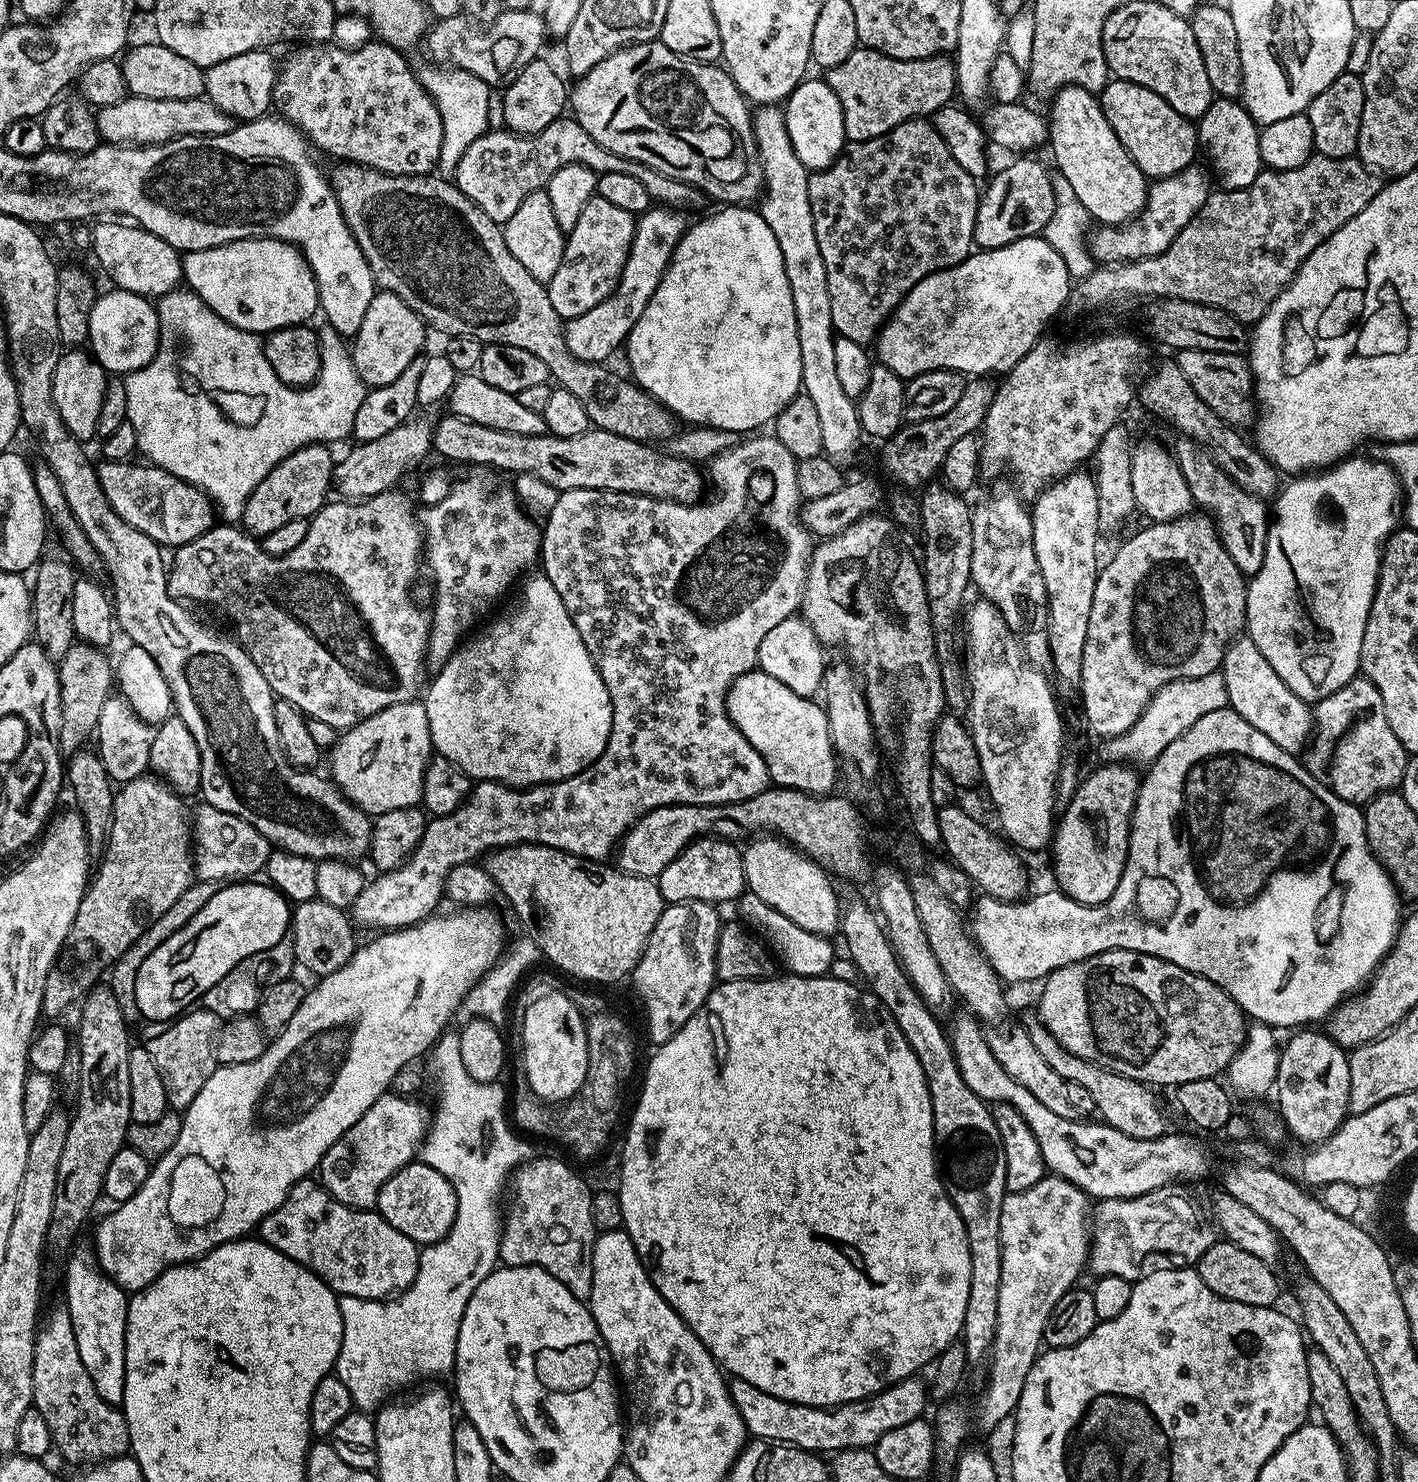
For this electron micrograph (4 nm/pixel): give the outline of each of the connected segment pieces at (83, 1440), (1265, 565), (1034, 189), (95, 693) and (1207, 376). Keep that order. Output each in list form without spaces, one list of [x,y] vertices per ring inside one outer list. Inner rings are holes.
[[[60,1306],[47,1316],[48,1313],[36,1330],[32,1403],[46,1418],[55,1451],[79,1466],[125,1455],[132,1446],[128,1423],[117,1405],[106,1403],[102,1394],[94,1390],[94,1382],[90,1382],[90,1374],[86,1374],[86,1366],[82,1366],[78,1354],[78,1338],[74,1338],[67,1307]]]
[[[1353,454],[1338,464],[1332,465],[1327,470],[1317,470],[1311,474],[1300,474],[1283,485],[1274,497],[1276,509],[1270,512],[1270,523],[1268,525],[1268,537],[1266,538],[1266,556],[1262,558],[1262,568],[1258,574],[1254,574],[1248,581],[1248,593],[1246,594],[1246,632],[1251,636],[1253,642],[1262,650],[1266,662],[1274,666],[1274,674],[1290,686],[1290,690],[1298,698],[1306,702],[1315,702],[1334,694],[1346,682],[1357,679],[1361,671],[1360,651],[1362,650],[1362,638],[1366,630],[1366,622],[1370,614],[1370,606],[1374,602],[1376,583],[1380,577],[1380,554],[1384,547],[1384,541],[1396,531],[1398,527],[1398,505],[1402,500],[1402,489],[1400,479],[1392,471],[1389,464],[1383,459],[1376,461],[1363,460],[1360,454]]]
[[[1034,158],[1013,159],[1016,160],[1013,164],[1006,165],[996,177],[993,175],[987,181],[988,185],[983,185],[972,235],[977,249],[997,248],[1027,236],[1039,236],[1046,222],[1050,222],[1050,214],[1056,205],[1052,189],[1053,173],[1030,159]]]
[[[75,642],[58,662],[60,673],[60,705],[58,709],[58,741],[61,753],[79,752],[99,726],[102,706],[113,695],[114,664],[108,661],[109,653],[92,644]]]
[[[1181,348],[1175,353],[1174,362],[1186,374],[1186,382],[1194,388],[1194,394],[1218,414],[1227,424],[1251,425],[1254,420],[1254,385],[1248,361],[1240,354],[1222,354],[1210,350],[1190,350]]]

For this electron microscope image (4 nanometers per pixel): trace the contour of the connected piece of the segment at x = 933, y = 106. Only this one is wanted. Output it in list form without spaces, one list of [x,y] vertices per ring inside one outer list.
[[[858,46],[846,62],[827,69],[826,79],[842,106],[844,135],[849,141],[878,138],[907,120],[931,117],[957,95],[956,65],[947,55],[903,60]]]

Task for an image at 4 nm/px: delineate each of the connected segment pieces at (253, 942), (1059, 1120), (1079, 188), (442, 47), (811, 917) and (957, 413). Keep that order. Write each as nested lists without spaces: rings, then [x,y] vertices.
[[[228,882],[220,888],[184,925],[181,926],[177,932],[172,932],[144,961],[140,964],[140,969],[136,972],[136,981],[132,984],[132,996],[136,999],[136,1008],[145,1016],[148,1020],[164,1020],[160,1022],[171,1022],[181,1015],[185,1010],[191,1009],[193,1005],[197,1003],[196,1000],[199,996],[207,997],[209,993],[213,991],[212,987],[219,985],[221,982],[227,980],[230,970],[240,967],[240,963],[243,960],[248,960],[252,956],[260,956],[266,950],[270,950],[270,946],[274,946],[281,940],[282,937],[289,935],[290,932],[290,904],[285,897],[281,896],[275,888],[269,886],[267,883],[261,882],[261,884],[252,884],[256,882]]]
[[[963,1015],[953,1022],[952,1028],[950,1026],[950,1039],[966,1086],[989,1105],[1009,1104],[1026,1118],[1026,1126],[1030,1126],[1034,1138],[1038,1138],[1038,1150],[1042,1150],[1045,1169],[1051,1175],[1066,1178],[1066,1182],[1078,1186],[1089,1198],[1099,1202],[1110,1198],[1138,1198],[1169,1187],[1171,1180],[1200,1180],[1211,1170],[1203,1142],[1192,1136],[1165,1134],[1153,1140],[1139,1140],[1103,1122],[1091,1124],[1088,1118],[1062,1118],[1062,1114],[1053,1114],[1026,1090],[1026,1086],[1018,1086],[1018,1082],[1002,1070],[976,1017]]]
[[[1067,84],[1051,97],[1052,116],[1048,120],[1047,143],[1052,144],[1052,156],[1056,159],[1055,171],[1070,182],[1076,195],[1076,202],[1088,212],[1093,221],[1100,224],[1125,224],[1128,220],[1135,220],[1144,209],[1144,200],[1148,196],[1149,181],[1134,158],[1118,142],[1118,134],[1106,122],[1106,114],[1102,110],[1097,93],[1083,88],[1081,84]]]
[[[531,7],[522,10],[501,10],[498,18],[481,24],[463,14],[445,20],[437,19],[429,27],[423,41],[428,47],[429,61],[447,62],[451,67],[461,68],[486,82],[489,89],[503,90],[530,62],[541,55],[544,40],[549,39],[548,26],[539,11]]]
[[[764,834],[753,839],[747,849],[743,849],[744,883],[747,891],[758,894],[766,906],[774,906],[778,914],[786,914],[794,926],[802,926],[802,930],[810,930],[810,934],[818,934],[822,938],[832,938],[840,931],[840,913],[842,900],[836,897],[836,888],[832,885],[833,877],[815,860],[804,855],[798,848],[792,847],[786,840],[781,840],[775,834]]]
[[[988,378],[969,379],[962,390],[962,398],[958,398],[958,403],[951,410],[946,410],[946,414],[905,423],[889,440],[883,441],[884,468],[900,483],[897,485],[908,490],[923,489],[939,473],[950,446],[954,446],[958,438],[973,435],[983,425],[996,393],[990,381]]]

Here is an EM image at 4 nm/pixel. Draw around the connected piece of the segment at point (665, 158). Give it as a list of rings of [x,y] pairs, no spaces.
[[[659,39],[647,40],[641,44],[627,44],[624,48],[618,49],[610,58],[598,62],[594,70],[590,70],[585,76],[579,77],[570,88],[570,112],[575,116],[576,121],[606,150],[618,154],[622,158],[630,158],[634,162],[642,162],[662,174],[666,174],[675,180],[681,180],[687,184],[692,184],[700,189],[705,197],[721,200],[719,203],[724,206],[748,206],[761,195],[764,186],[764,175],[760,165],[760,155],[756,149],[756,139],[752,129],[752,112],[749,101],[738,90],[738,86],[733,82],[732,76],[723,67],[715,63],[703,64],[700,60],[690,60],[687,56],[680,56],[674,50],[670,50],[666,45],[660,43]]]

